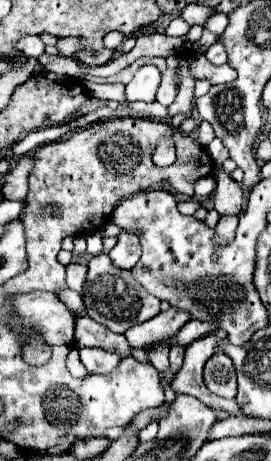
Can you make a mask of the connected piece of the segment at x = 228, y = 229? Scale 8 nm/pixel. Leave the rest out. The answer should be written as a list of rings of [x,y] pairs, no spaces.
[[[223,216],[217,224],[217,238],[221,240],[229,240],[235,236],[235,228],[237,228],[237,222],[239,222],[239,216]]]

